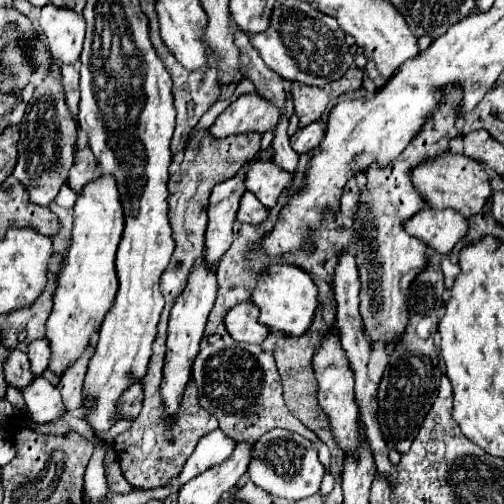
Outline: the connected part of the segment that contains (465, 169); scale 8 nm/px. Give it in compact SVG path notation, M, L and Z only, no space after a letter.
M444 154L444 158L436 158L436 162L426 162L424 166L420 166L420 170L416 170L416 174L412 174L412 182L416 182L416 190L420 190L420 194L424 194L426 204L438 210L458 210L462 212L466 218L478 214L484 204L492 198L492 188L490 188L490 178L486 174L486 170L482 168L480 162L460 156L460 154Z

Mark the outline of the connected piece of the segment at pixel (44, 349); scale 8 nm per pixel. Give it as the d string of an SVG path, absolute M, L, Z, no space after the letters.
M38 338L28 344L28 358L32 362L32 372L40 376L50 362L50 342L48 338Z

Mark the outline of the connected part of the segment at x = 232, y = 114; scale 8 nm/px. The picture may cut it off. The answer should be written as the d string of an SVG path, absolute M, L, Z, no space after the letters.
M244 94L232 102L214 122L212 136L224 138L228 134L242 134L248 130L268 132L280 120L280 110L264 100L260 94Z

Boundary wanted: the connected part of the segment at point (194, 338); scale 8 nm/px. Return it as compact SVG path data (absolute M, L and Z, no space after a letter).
M206 262L198 264L192 268L190 276L188 276L188 284L186 288L180 292L180 296L176 298L172 310L170 310L170 320L168 320L168 352L166 352L166 366L164 366L164 378L162 378L162 398L166 402L166 410L168 414L178 410L180 398L184 394L184 386L190 380L190 372L192 372L192 362L196 358L196 350L200 348L200 340L204 334L204 326L208 320L208 314L214 306L216 300L216 290L218 290L218 282L216 282L216 270L212 266L208 266Z

